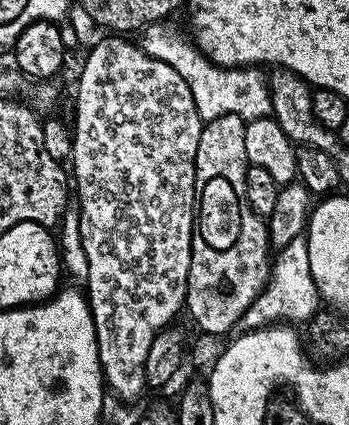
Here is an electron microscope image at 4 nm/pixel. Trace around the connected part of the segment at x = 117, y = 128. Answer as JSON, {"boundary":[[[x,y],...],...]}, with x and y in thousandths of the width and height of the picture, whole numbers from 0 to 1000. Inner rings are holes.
{"boundary":[[[304,87],[246,122],[244,158],[221,179],[226,207],[215,214],[215,299],[209,296],[198,402],[209,414],[212,447],[215,440],[226,447],[221,475],[229,496],[232,576],[241,581],[255,628],[244,692],[252,713],[261,715],[261,744],[272,758],[272,791],[284,824],[284,856],[295,871],[295,899],[327,936],[378,944],[375,939],[393,936],[407,920],[424,918],[415,840],[427,840],[427,812],[438,812],[438,802],[467,772],[493,767],[499,751],[490,748],[510,732],[527,729],[536,708],[547,558],[564,541],[559,372],[564,369],[564,332],[576,332],[587,282],[564,266],[564,247],[553,238],[553,219],[542,219],[542,200],[530,200],[530,181],[519,181],[519,172],[507,172],[496,153],[473,153],[473,144],[450,144],[427,134],[395,99],[372,101],[364,92],[372,89]]]}

